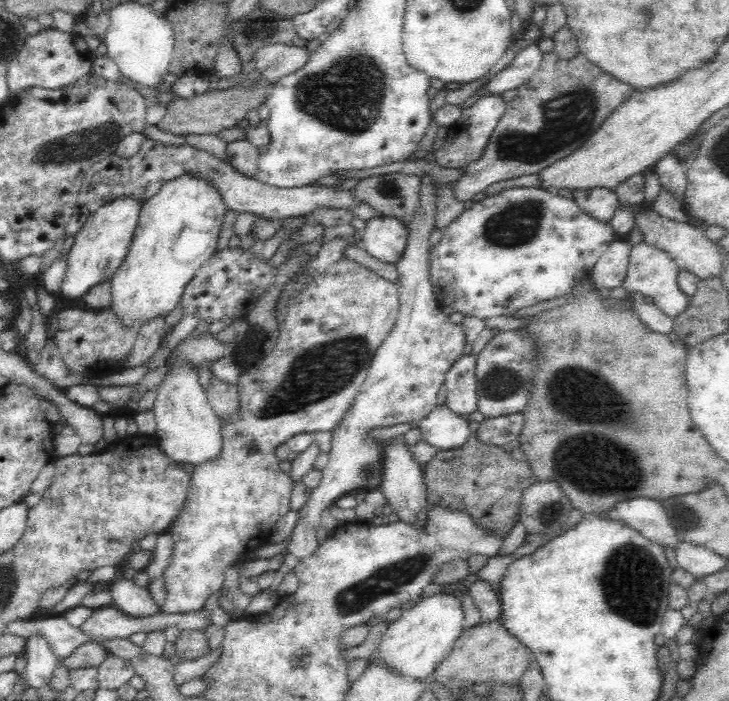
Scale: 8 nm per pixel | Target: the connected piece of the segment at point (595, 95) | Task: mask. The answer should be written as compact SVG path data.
M556 52L543 54L541 68L518 88L518 96L508 102L506 113L500 118L481 155L461 169L462 177L454 187L460 201L471 200L489 186L511 178L536 175L550 164L572 154L582 142L598 130L624 102L634 95L634 89L602 72L579 53L570 59L560 59Z

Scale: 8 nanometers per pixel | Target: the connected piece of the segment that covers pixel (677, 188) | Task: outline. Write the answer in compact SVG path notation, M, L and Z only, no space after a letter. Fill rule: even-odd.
M667 153L651 170L658 175L661 187L668 189L677 199L684 196L688 180L686 167L678 160L678 156Z

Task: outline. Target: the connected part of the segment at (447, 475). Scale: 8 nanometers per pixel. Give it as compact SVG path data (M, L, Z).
M476 432L462 446L440 450L424 465L423 479L428 504L466 511L481 528L490 528L504 536L518 519L523 492L536 480L529 462L514 460L504 448L480 440Z

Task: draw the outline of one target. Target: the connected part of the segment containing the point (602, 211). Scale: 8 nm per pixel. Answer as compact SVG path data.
M609 188L574 190L574 198L584 212L604 222L608 222L614 216L621 204L616 191Z

